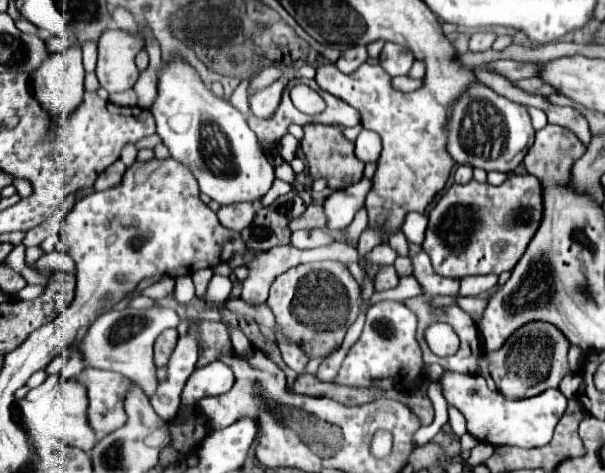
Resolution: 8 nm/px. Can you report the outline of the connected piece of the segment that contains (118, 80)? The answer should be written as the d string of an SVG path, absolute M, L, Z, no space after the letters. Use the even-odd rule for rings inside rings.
M106 30L98 40L96 76L100 86L110 94L130 90L140 76L134 64L134 58L140 50L140 38L134 38L122 30Z

